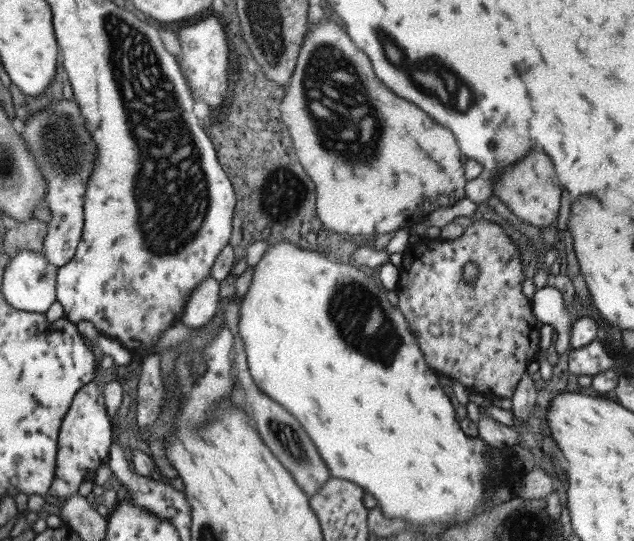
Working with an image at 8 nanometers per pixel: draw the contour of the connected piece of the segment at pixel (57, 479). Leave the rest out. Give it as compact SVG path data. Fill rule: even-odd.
M89 382L74 395L59 428L55 475L49 493L62 499L76 494L80 484L92 479L95 470L107 462L113 441L113 424L104 404L103 391L96 382Z

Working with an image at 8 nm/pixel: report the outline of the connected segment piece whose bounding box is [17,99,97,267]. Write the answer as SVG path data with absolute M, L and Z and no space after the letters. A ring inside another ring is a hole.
M60 100L54 106L46 106L40 112L32 113L27 121L17 124L19 135L25 140L29 151L35 156L38 162L38 169L42 170L45 176L47 189L45 192L45 204L50 210L50 222L47 224L47 235L43 242L43 253L45 257L57 267L61 267L72 260L80 242L84 220L84 197L87 189L87 182L92 177L94 163L97 160L97 146L91 132L87 129L86 119L81 113L80 107L74 100Z

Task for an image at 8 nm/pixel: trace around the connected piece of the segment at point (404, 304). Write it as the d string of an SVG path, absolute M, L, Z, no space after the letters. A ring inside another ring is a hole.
M481 219L473 222L458 238L451 241L424 238L423 240L409 243L403 252L403 259L400 266L399 283L396 288L396 293L398 295L397 307L408 321L409 329L416 337L429 367L438 374L457 378L460 384L463 384L469 391L486 397L490 396L493 399L511 399L513 397L513 392L516 390L518 381L522 378L522 375L526 372L528 365L535 360L535 356L539 352L541 339L540 328L542 328L543 323L534 317L531 310L531 300L522 293L522 283L527 279L525 270L523 269L522 257L522 247L520 241L515 243L513 238L501 226ZM469 262L473 262L478 269L477 277L473 283L467 283L463 277L465 264L468 264Z

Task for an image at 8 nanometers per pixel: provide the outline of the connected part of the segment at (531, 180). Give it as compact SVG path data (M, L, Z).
M532 149L527 157L520 159L516 166L504 170L498 179L491 180L494 196L504 202L512 212L540 229L548 226L556 226L560 200L562 200L562 188L560 177L554 169L552 160L538 150Z

